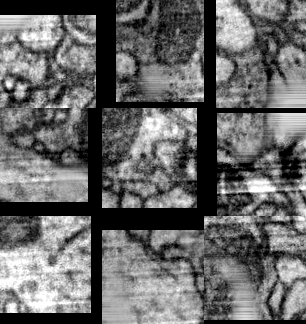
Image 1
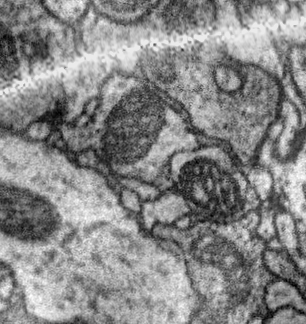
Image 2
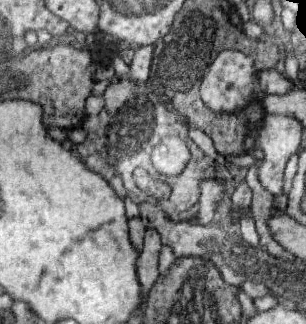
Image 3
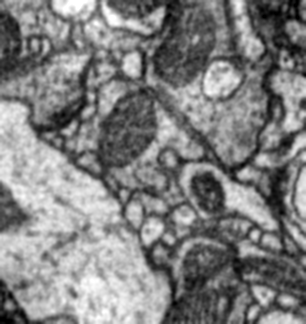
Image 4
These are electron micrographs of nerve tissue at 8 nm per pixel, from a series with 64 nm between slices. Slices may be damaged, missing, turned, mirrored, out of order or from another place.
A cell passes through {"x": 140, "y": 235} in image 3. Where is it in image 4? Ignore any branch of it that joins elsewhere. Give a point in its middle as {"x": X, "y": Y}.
{"x": 134, "y": 212}

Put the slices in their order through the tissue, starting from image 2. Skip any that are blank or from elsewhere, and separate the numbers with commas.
2, 1, 4, 3

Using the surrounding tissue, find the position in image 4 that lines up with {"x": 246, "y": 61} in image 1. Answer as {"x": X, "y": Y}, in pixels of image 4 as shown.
{"x": 252, "y": 78}

